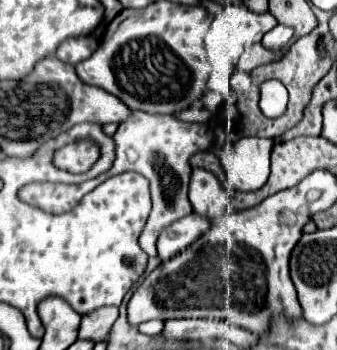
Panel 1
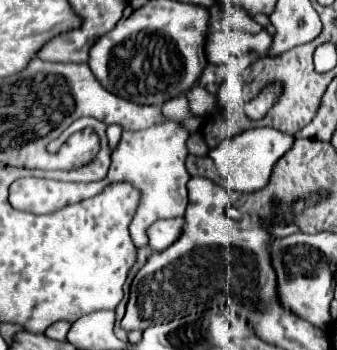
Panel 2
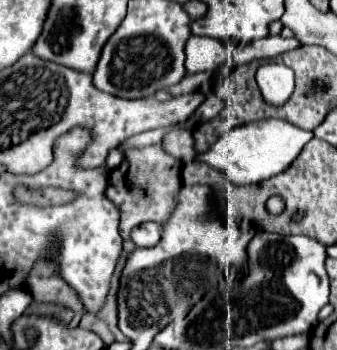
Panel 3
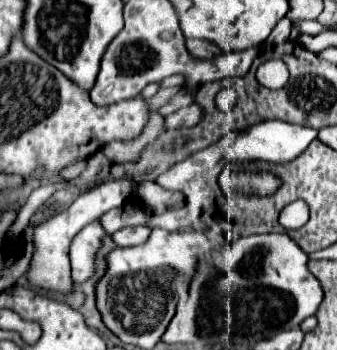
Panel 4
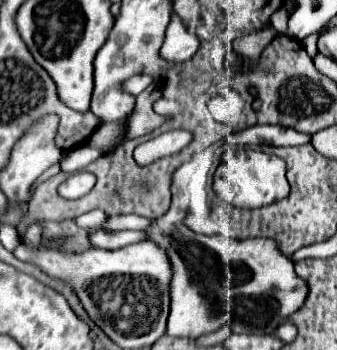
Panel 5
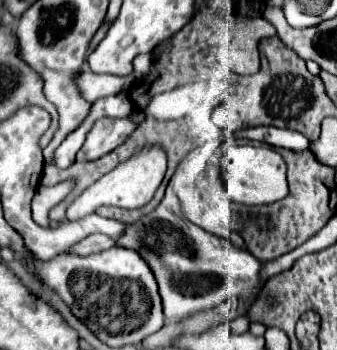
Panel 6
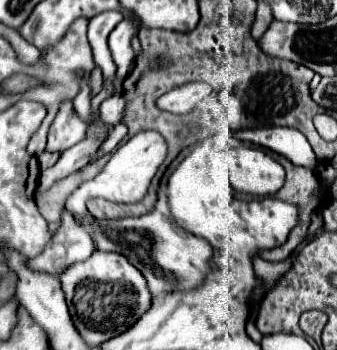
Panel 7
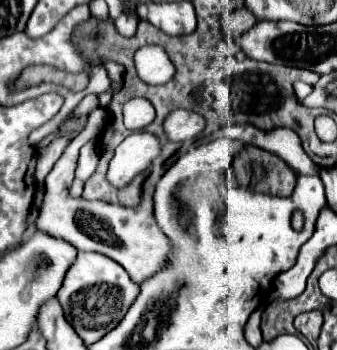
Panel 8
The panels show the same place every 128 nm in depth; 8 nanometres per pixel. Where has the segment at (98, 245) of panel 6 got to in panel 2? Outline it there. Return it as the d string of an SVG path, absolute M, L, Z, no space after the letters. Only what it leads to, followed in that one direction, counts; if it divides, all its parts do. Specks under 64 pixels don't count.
M172 218L172 220L156 220L150 228L148 228L148 246L154 252L160 252L164 248L168 248L182 232L184 220L182 218Z

